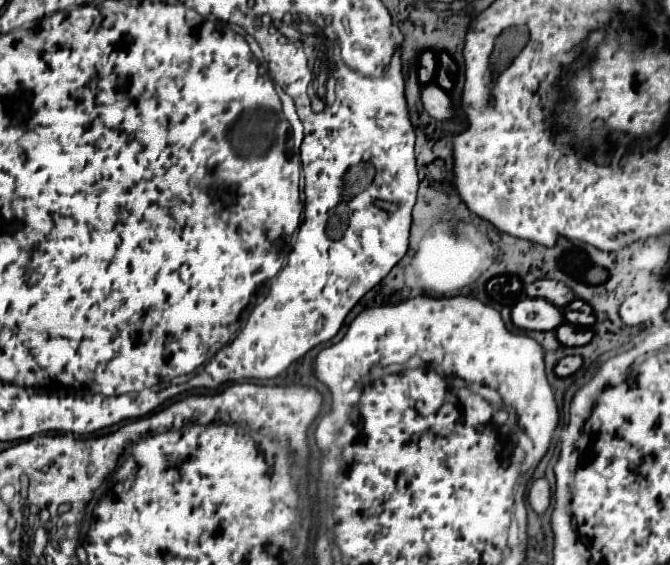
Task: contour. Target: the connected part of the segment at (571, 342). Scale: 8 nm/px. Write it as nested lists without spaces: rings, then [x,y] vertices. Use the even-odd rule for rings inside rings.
[[[560,324],[556,328],[556,338],[564,346],[582,346],[592,338],[592,328],[580,328],[576,324]]]

